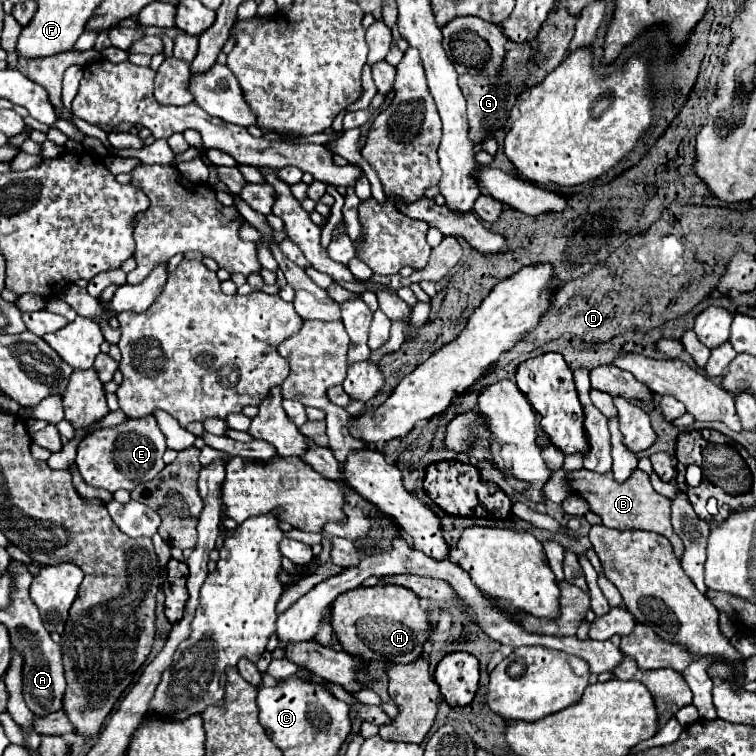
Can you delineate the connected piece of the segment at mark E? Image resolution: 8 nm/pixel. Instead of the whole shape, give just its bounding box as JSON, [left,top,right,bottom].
[76,416,166,492]

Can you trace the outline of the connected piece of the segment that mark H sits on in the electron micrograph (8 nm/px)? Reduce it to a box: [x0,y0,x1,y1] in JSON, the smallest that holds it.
[330,586,428,662]

